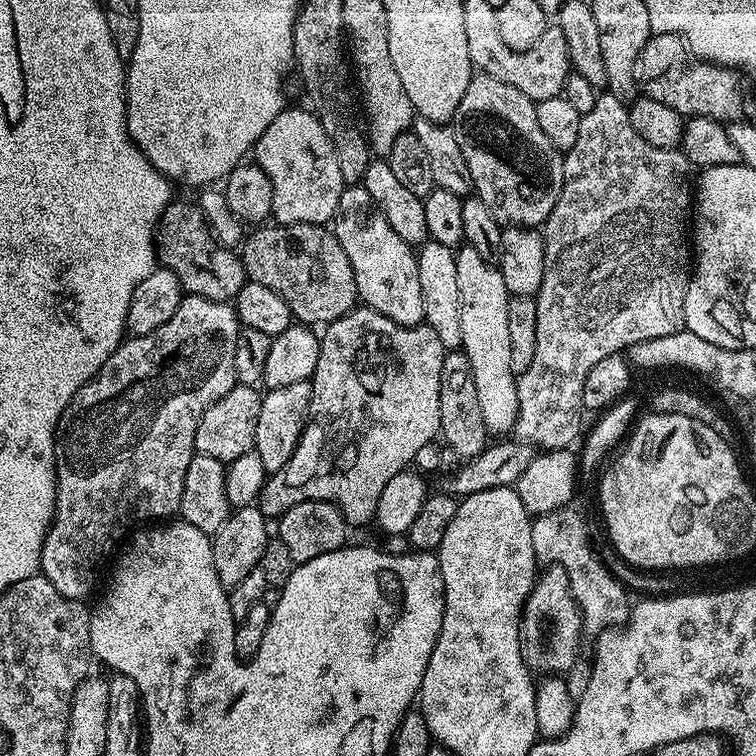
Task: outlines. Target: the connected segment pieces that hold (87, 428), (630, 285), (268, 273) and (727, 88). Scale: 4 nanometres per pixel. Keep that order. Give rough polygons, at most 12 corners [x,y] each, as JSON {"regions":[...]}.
{"regions":[[[185,295],[68,403],[40,572],[87,601],[179,513],[240,317]],[[597,95],[542,225],[517,441],[681,331],[694,168]],[[322,224],[257,227],[248,280],[303,325],[357,307],[354,270]],[[654,34],[639,62],[642,88],[685,118],[739,121],[733,69],[684,68],[681,37]]]}

